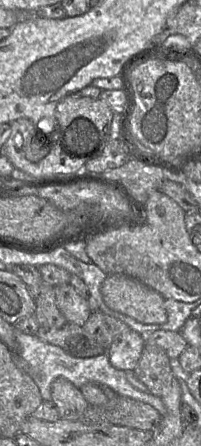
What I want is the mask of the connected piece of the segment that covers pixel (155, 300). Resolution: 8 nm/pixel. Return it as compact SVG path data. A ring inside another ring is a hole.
M123 274L107 275L101 285L101 294L104 303L110 309L127 315L140 323L163 324L167 321L167 312L163 305L165 298L135 278Z

